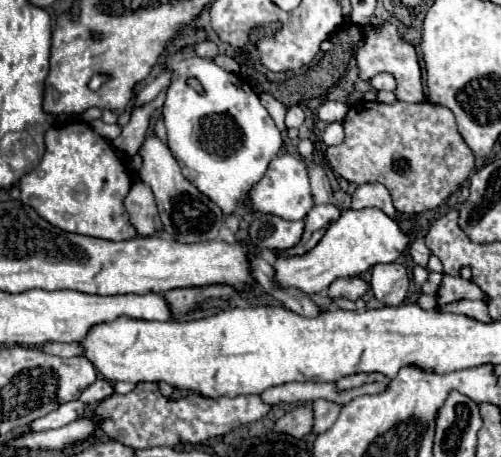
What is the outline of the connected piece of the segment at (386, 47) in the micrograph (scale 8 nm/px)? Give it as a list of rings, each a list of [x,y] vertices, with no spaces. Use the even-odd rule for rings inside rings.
[[[387,23],[383,27],[373,27],[367,25],[365,29],[365,41],[361,45],[361,49],[357,51],[357,65],[361,69],[361,79],[369,81],[373,75],[377,73],[391,73],[397,79],[397,99],[399,101],[407,101],[407,103],[423,103],[425,101],[425,93],[423,93],[423,85],[421,85],[421,67],[417,61],[417,53],[413,49],[413,45],[405,43],[399,35],[397,35],[397,27]]]

